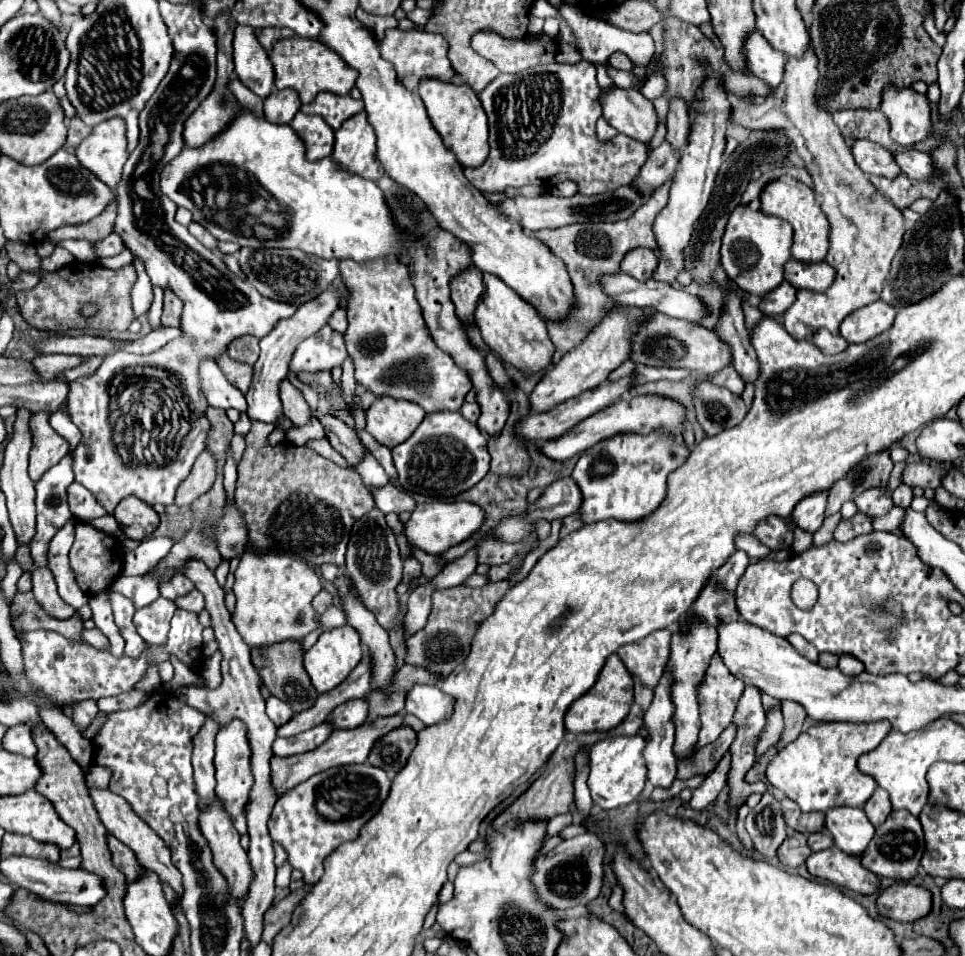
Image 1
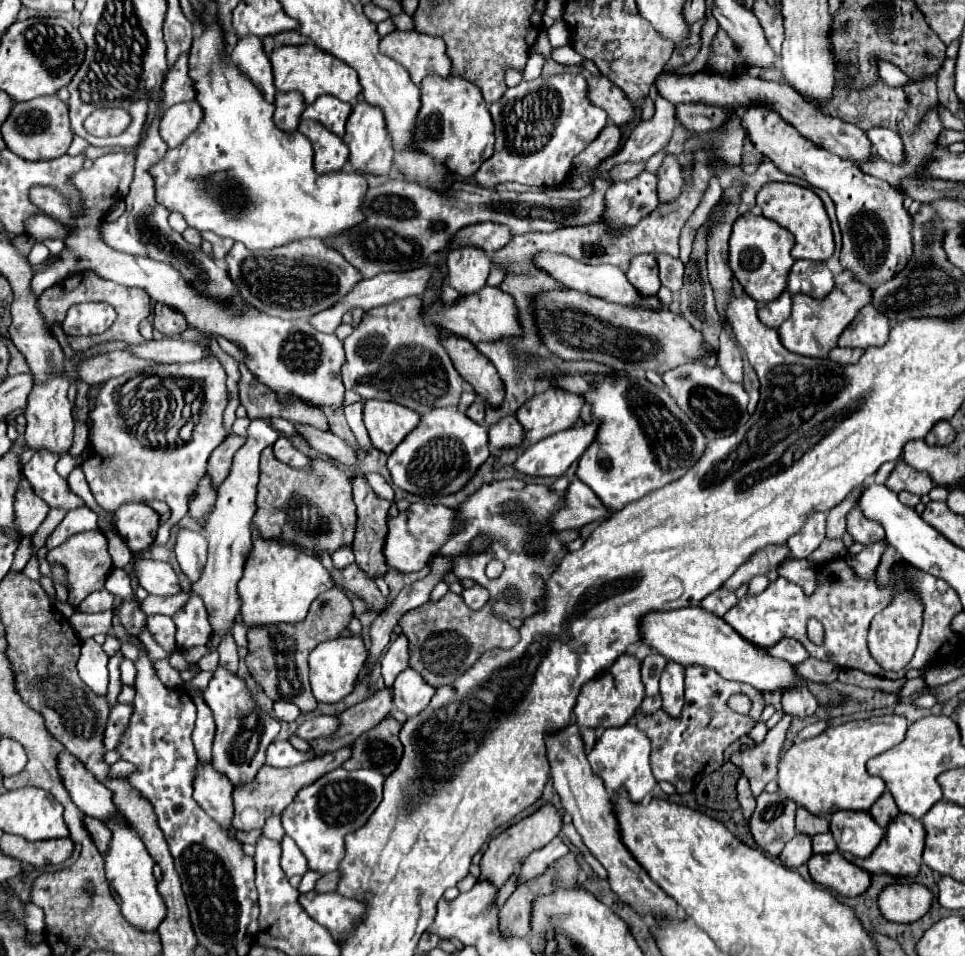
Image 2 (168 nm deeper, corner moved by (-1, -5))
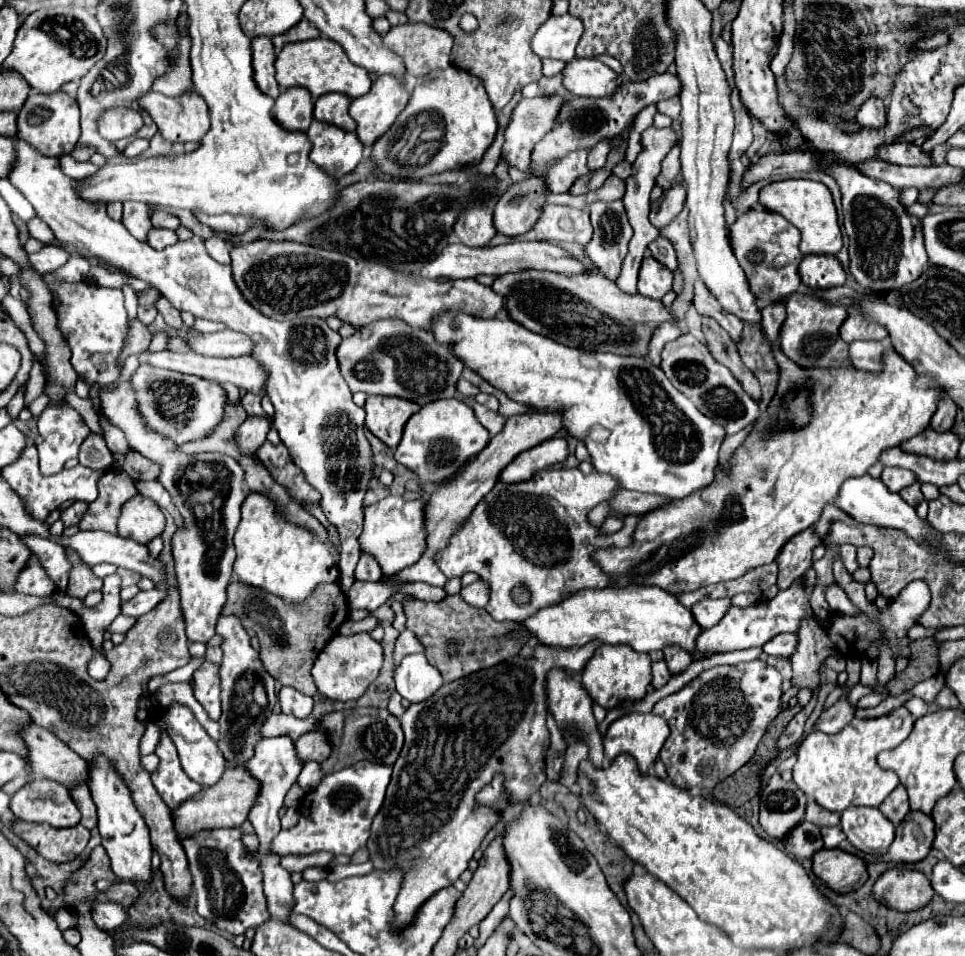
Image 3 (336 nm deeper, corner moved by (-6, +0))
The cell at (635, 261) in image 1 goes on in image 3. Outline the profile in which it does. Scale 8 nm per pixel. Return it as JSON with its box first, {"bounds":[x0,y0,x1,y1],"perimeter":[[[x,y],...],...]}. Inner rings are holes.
{"bounds":[639,256,673,300],"perimeter":[[[645,256],[639,270],[639,292],[647,298],[661,300],[673,286],[673,274],[653,256]]]}

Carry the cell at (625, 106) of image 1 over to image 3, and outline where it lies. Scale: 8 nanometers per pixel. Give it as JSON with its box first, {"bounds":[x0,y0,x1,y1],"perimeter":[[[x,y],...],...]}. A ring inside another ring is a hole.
{"bounds":[563,58,621,98],"perimeter":[[[573,58],[565,68],[563,86],[573,96],[585,98],[609,98],[621,84],[621,74],[593,58]]]}

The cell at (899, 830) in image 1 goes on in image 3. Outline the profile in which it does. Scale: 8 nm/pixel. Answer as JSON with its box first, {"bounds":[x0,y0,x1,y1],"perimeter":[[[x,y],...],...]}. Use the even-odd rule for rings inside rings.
{"bounds":[885,812,935,864],"perimeter":[[[913,812],[905,818],[895,832],[895,840],[885,854],[885,862],[905,862],[915,864],[923,860],[935,838],[935,822],[931,816]]]}

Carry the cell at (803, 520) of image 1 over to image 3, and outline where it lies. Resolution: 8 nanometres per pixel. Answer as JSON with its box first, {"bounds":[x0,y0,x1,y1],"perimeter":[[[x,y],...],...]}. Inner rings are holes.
{"bounds":[777,526,823,590],"perimeter":[[[811,526],[811,528],[803,530],[801,534],[797,534],[797,538],[793,538],[793,542],[785,544],[785,550],[781,550],[781,554],[777,556],[777,564],[779,564],[777,586],[781,590],[785,590],[795,578],[801,578],[803,572],[813,564],[813,560],[811,560],[813,550],[821,542],[823,540],[819,538],[817,530]]]}

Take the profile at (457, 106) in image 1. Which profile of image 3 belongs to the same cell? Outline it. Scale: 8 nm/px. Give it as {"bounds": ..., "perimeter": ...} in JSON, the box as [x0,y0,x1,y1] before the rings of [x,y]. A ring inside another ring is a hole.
{"bounds":[371,66,499,180],"perimeter":[[[451,66],[447,70],[433,70],[417,80],[407,108],[399,114],[389,134],[377,140],[371,156],[387,176],[421,180],[429,174],[479,164],[485,150],[493,144],[497,130],[499,122],[483,82]]]}

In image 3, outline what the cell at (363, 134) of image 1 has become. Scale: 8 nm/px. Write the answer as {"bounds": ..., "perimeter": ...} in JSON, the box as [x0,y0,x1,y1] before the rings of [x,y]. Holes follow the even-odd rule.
{"bounds":[349,76,407,148],"perimeter":[[[389,76],[377,78],[365,96],[351,102],[349,114],[357,122],[357,136],[365,148],[371,148],[393,126],[407,102],[405,86]]]}

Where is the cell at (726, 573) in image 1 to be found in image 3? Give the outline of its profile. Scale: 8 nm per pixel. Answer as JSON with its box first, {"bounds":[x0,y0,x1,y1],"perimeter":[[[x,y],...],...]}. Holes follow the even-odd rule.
{"bounds":[691,598,731,628],"perimeter":[[[731,598],[705,600],[705,602],[697,602],[691,608],[691,612],[693,612],[695,620],[699,622],[699,626],[709,628],[709,626],[715,626],[725,616],[725,612],[729,610],[729,606],[731,606]]]}

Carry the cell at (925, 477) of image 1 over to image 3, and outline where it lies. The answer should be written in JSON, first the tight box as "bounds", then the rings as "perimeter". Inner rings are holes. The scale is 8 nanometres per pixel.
{"bounds":[881,468,917,492],"perimeter":[[[885,468],[881,474],[881,480],[885,482],[885,486],[889,486],[889,490],[899,492],[901,488],[915,484],[917,476],[905,468]]]}

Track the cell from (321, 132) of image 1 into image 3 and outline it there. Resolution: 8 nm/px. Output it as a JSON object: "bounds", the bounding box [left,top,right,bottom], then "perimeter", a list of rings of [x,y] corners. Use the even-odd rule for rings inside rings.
{"bounds":[307,120,363,178],"perimeter":[[[313,120],[307,136],[313,144],[311,160],[335,178],[349,174],[363,158],[363,146],[357,140],[355,132],[347,132],[333,124]]]}

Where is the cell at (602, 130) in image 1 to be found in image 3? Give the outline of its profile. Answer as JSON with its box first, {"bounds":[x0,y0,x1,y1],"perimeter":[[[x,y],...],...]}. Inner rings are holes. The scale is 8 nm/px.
{"bounds":[587,140,609,170],"perimeter":[[[601,140],[597,146],[593,146],[591,150],[589,150],[589,156],[587,156],[587,166],[591,168],[591,170],[595,170],[595,168],[601,168],[603,164],[605,164],[605,158],[607,158],[607,154],[609,154],[609,140]]]}

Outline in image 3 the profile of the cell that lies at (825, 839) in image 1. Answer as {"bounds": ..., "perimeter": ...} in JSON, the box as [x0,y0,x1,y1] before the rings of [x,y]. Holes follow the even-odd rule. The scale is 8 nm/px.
{"bounds":[821,826,845,848],"perimeter":[[[839,826],[835,828],[821,828],[821,836],[825,842],[825,848],[837,848],[841,840],[845,840],[845,834],[841,832]]]}

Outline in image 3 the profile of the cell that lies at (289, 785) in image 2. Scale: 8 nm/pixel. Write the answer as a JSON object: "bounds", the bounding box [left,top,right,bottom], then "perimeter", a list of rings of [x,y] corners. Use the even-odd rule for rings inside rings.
{"bounds":[171,766,261,838],"perimeter":[[[243,766],[227,768],[221,782],[217,782],[217,786],[201,788],[199,794],[195,794],[187,802],[183,802],[177,810],[171,812],[175,830],[179,838],[185,838],[203,828],[239,828],[249,818],[249,812],[257,804],[259,794],[261,794],[261,784],[249,774],[249,770],[245,770]]]}

